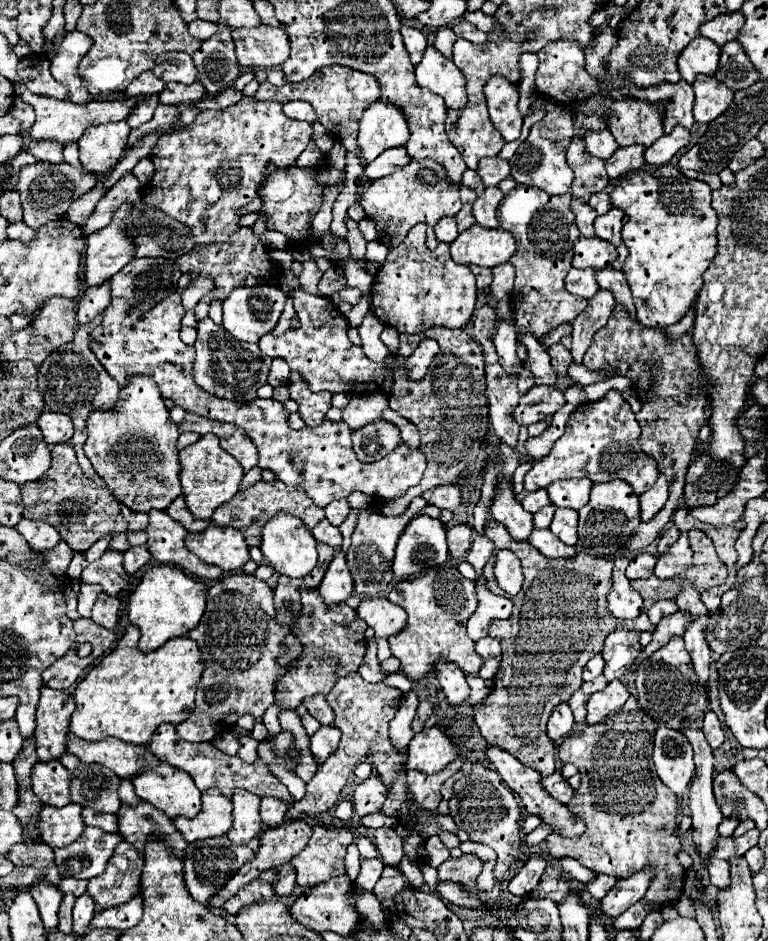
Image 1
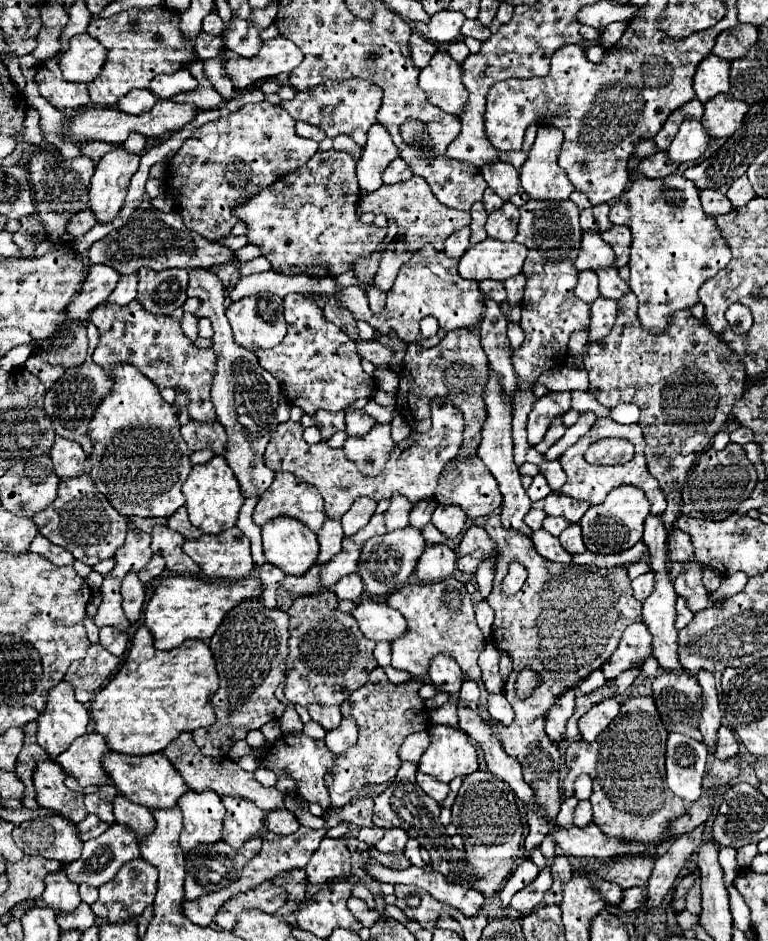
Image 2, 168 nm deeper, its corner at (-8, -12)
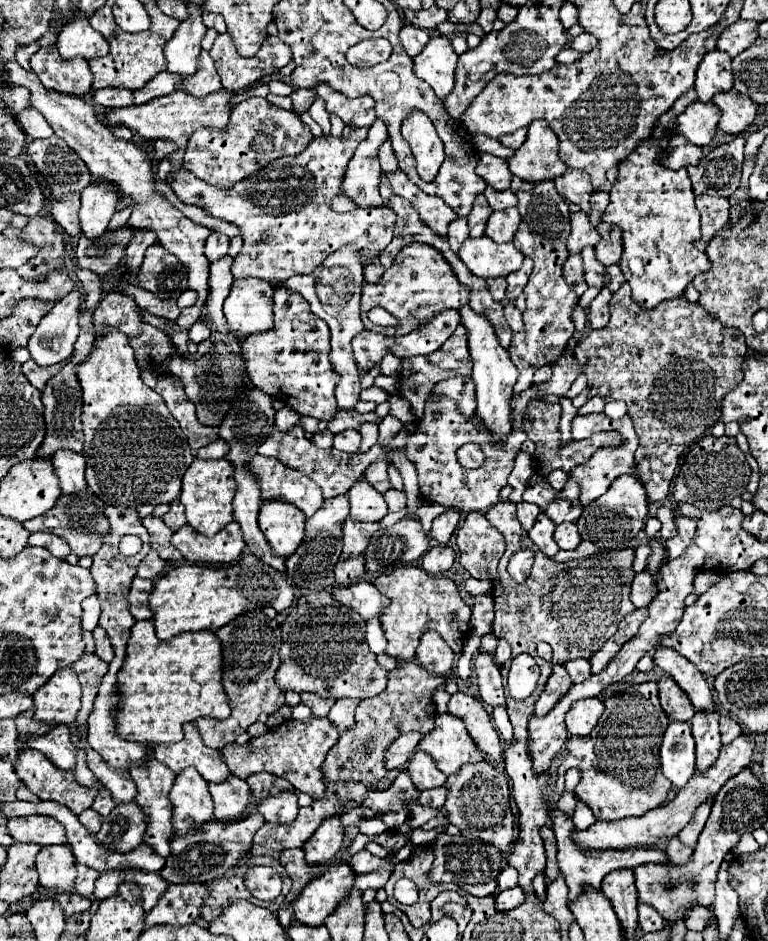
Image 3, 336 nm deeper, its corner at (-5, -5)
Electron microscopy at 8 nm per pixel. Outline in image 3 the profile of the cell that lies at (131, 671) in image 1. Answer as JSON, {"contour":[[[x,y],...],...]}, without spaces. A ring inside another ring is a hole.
{"contour":[[[137,621],[131,629],[131,639],[127,645],[125,665],[119,671],[119,691],[123,707],[117,711],[117,733],[127,741],[137,741],[145,745],[157,743],[175,743],[183,737],[183,723],[197,721],[199,717],[213,717],[213,719],[227,719],[229,699],[223,691],[221,683],[223,673],[223,655],[221,655],[221,641],[211,631],[197,631],[197,633],[181,633],[175,639],[161,641],[155,635],[153,621]]]}

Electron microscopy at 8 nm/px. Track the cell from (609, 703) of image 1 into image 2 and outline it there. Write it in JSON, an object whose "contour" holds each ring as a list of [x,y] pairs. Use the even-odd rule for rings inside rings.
{"contour":[[[616,698],[610,700],[602,700],[600,704],[596,704],[594,708],[590,708],[580,720],[578,720],[578,728],[580,728],[580,736],[586,742],[594,742],[596,736],[608,728],[608,724],[620,714],[620,702]]]}

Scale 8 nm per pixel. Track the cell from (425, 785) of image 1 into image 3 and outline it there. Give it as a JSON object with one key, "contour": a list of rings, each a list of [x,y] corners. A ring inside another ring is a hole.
{"contour":[[[417,751],[409,765],[407,765],[407,771],[413,779],[413,785],[417,785],[419,791],[425,791],[425,789],[433,789],[433,787],[441,787],[445,783],[445,775],[437,769],[435,761],[431,759],[431,755],[423,753],[423,751]]]}

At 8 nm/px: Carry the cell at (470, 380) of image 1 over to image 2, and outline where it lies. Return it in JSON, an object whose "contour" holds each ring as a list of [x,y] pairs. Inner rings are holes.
{"contour":[[[454,330],[454,332],[448,332],[438,346],[434,348],[422,348],[420,344],[408,344],[406,348],[406,356],[404,356],[404,368],[400,372],[400,386],[398,386],[398,392],[396,392],[396,408],[398,412],[406,418],[406,422],[410,424],[410,428],[414,432],[428,432],[430,430],[430,404],[438,398],[448,398],[464,416],[464,442],[462,442],[462,448],[458,450],[458,456],[454,460],[450,460],[448,464],[452,462],[466,462],[470,460],[470,456],[476,454],[478,450],[478,444],[480,444],[480,432],[482,432],[482,424],[486,422],[486,402],[484,402],[484,388],[488,384],[488,360],[486,360],[486,354],[480,346],[480,336],[472,330]]]}

